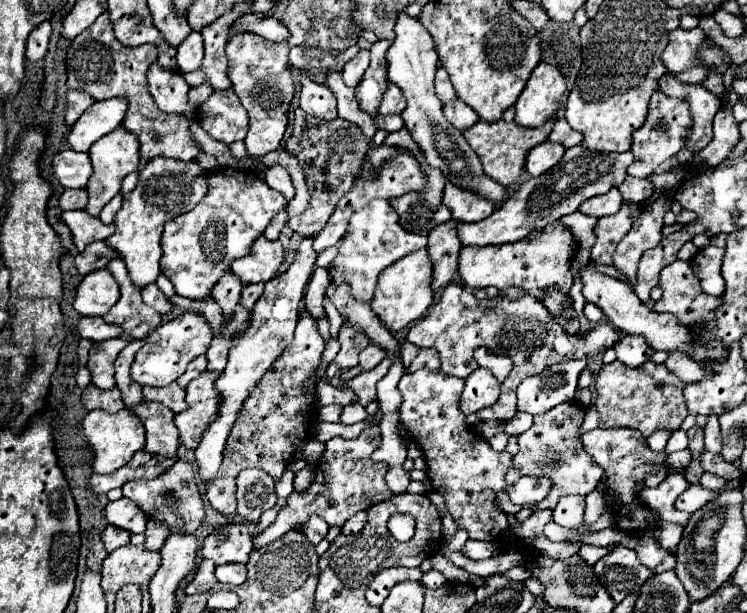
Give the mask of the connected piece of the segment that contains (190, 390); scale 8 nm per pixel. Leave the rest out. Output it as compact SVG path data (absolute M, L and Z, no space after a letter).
M203 372L187 386L187 404L189 408L175 416L175 426L179 428L179 438L187 448L199 446L203 432L209 428L209 422L217 416L219 400L213 382L219 378L219 374Z

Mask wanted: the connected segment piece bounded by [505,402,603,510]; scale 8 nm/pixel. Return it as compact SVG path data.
M565 402L555 406L543 416L533 418L533 426L517 436L519 452L513 456L513 466L505 474L507 484L515 484L521 476L547 476L551 480L551 492L545 500L537 504L537 508L555 508L557 500L567 494L581 494L587 496L593 492L601 478L603 470L597 466L591 456L583 450L579 428L583 424L585 410L575 402Z

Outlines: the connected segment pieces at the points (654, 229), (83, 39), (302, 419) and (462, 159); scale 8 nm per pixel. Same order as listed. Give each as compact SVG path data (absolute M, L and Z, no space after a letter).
M661 198L651 206L645 206L639 218L633 222L629 234L619 242L613 254L613 266L627 278L629 286L635 286L637 280L637 264L645 250L655 248L661 242L661 228L663 228L663 214L671 206L669 200Z
M103 12L83 34L79 34L69 52L67 52L67 88L83 90L91 94L95 100L105 100L113 96L129 98L129 110L123 120L123 126L133 132L141 142L141 158L151 160L155 156L193 160L201 154L197 142L193 142L193 134L189 134L189 122L185 122L179 114L163 114L147 88L147 68L157 60L157 46L143 44L137 48L127 48L117 42L109 12Z
M301 310L293 342L261 376L261 382L257 382L253 394L249 394L227 438L217 478L213 478L209 486L205 486L205 498L215 510L225 514L228 520L237 515L235 478L241 470L259 466L273 478L281 478L283 470L293 460L295 450L301 450L303 444L313 438L313 426L317 422L313 418L317 402L317 398L313 396L313 388L319 380L317 370L323 358L323 350L325 342L317 330L317 322L313 322L313 316L307 310Z
M405 12L397 16L395 40L391 42L385 58L387 58L387 80L397 84L403 90L403 96L407 98L407 108L401 112L405 127L415 138L415 142L421 146L427 162L433 168L443 170L447 180L453 182L455 186L473 190L493 200L499 206L505 200L505 188L499 186L489 176L485 176L479 156L467 144L463 134L457 132L457 128L453 128L443 116L443 102L437 98L433 88L433 78L437 72L437 60L439 60L437 46L433 42L433 36L425 30L425 26L421 26L419 18L413 18Z

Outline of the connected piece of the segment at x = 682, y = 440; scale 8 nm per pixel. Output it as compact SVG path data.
M675 430L673 436L667 442L667 452L675 452L675 450L685 450L687 448L687 434L683 430Z

